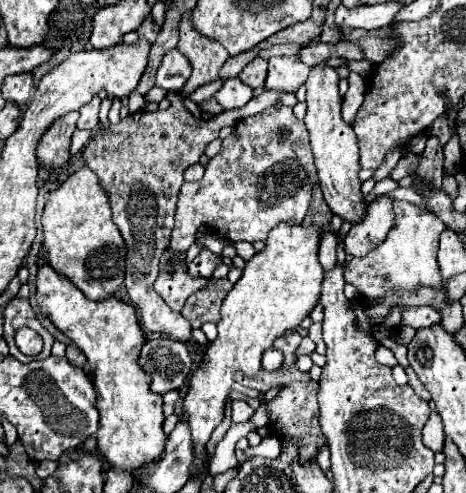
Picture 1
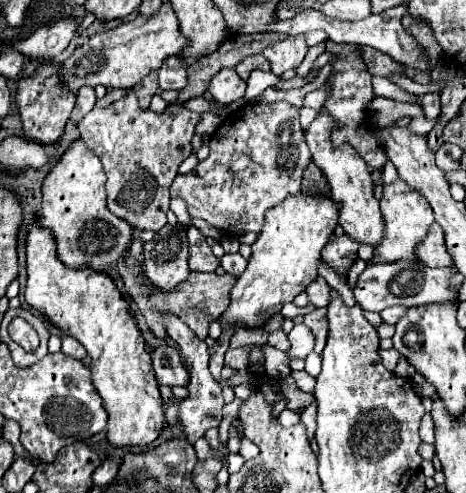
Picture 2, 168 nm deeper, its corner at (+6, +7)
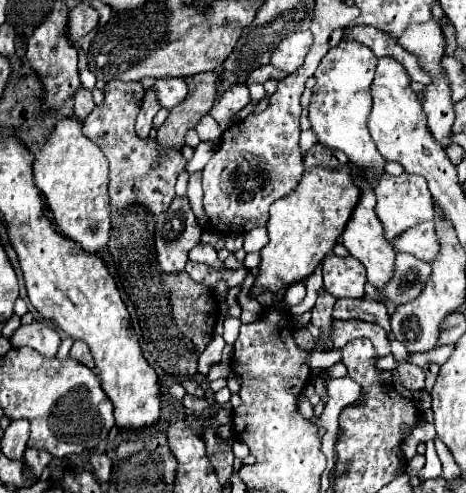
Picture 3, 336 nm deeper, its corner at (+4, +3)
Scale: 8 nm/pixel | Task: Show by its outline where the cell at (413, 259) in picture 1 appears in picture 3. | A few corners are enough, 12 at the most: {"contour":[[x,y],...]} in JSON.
{"contour":[[383,175],[377,217],[393,243],[411,225],[435,219],[419,175]]}

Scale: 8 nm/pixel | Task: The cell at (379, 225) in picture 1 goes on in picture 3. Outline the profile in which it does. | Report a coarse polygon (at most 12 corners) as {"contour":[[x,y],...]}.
{"contour":[[353,255],[323,259],[333,297],[363,297],[365,267]]}

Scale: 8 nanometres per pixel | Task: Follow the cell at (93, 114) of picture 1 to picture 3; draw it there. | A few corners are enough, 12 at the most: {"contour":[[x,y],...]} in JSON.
{"contour":[[85,87],[75,93],[79,121],[95,109],[93,95]]}

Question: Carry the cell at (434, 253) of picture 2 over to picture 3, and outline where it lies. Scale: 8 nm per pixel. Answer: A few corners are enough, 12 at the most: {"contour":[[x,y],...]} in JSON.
{"contour":[[435,223],[415,225],[395,239],[407,251],[425,263],[439,255]]}

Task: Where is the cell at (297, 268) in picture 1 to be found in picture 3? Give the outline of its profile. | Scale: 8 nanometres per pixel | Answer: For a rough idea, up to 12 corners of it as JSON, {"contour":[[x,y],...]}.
{"contour":[[351,165],[271,205],[249,293],[285,293],[331,253],[359,195]]}

